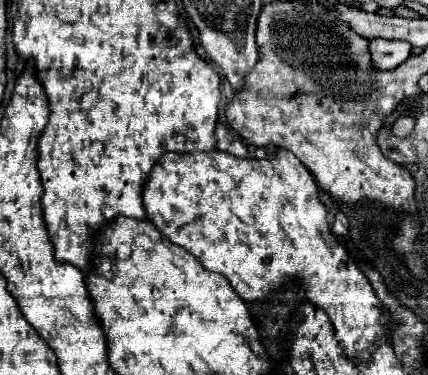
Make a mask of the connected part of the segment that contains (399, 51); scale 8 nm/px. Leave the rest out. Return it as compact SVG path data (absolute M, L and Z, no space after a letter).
M369 40L369 54L373 70L393 70L411 54L411 44L403 40Z

